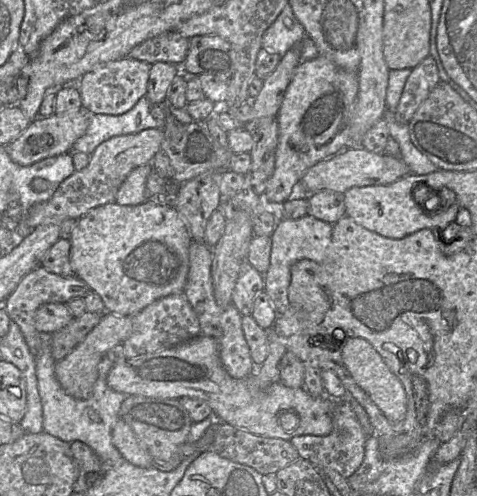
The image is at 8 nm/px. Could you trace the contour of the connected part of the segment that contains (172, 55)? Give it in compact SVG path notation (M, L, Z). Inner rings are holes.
M168 31L138 44L129 52L128 57L150 64L167 62L182 66L188 49L188 38L177 31Z

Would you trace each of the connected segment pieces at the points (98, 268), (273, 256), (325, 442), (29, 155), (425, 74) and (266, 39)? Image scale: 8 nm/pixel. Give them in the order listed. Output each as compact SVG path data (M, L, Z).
M150 201L132 206L106 203L78 218L68 238L71 244L70 264L74 275L101 297L105 310L109 313L131 317L160 298L184 293L192 237L175 207Z
M306 214L298 219L279 219L271 234L270 264L264 274L264 291L277 313L281 315L288 307L288 289L291 282L291 267L297 261L308 259L321 262L332 239L333 224Z
M333 401L331 416L333 427L330 434L326 436L295 436L290 442L298 451L299 456L309 461L317 469L331 469L347 479L362 464L365 455L365 443L369 435L363 430L347 402Z
M81 108L76 112L53 114L49 117L38 117L31 121L29 127L11 143L6 145L6 150L11 160L21 166L30 166L45 158L59 154L71 153L73 144L85 134L90 115Z
M428 56L412 69L395 109L396 120L409 124L421 103L439 82L437 64L431 56Z
M287 4L263 34L261 47L283 57L288 50L301 43L304 37L306 37L304 27L296 19L291 6Z

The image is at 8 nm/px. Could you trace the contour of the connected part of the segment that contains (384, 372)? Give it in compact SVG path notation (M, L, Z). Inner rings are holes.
M348 338L342 349L342 359L351 376L378 406L390 422L399 422L406 414L407 397L398 377L391 372L381 355L364 338Z

